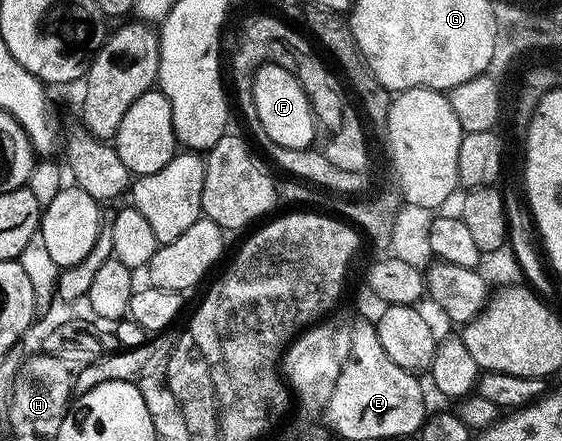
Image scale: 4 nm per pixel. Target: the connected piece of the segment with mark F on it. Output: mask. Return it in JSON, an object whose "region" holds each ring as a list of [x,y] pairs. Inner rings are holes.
{"region":[[[264,62],[253,76],[254,108],[258,108],[260,126],[266,128],[266,136],[282,148],[309,149],[316,140],[316,117],[308,103],[302,84],[284,67]]]}

